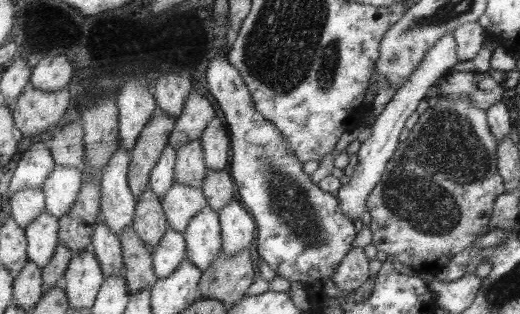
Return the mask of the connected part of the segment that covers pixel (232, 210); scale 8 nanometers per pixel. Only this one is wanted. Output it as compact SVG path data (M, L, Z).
M233 199L218 211L221 226L221 251L226 256L246 250L254 241L256 222L238 199Z

